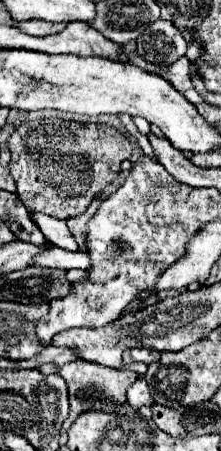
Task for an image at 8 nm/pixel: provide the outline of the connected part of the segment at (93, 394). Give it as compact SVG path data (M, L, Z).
M86 360L68 362L58 370L58 374L66 380L68 392L70 392L70 416L64 422L64 428L70 426L84 412L94 412L94 410L118 412L122 408L122 404L126 404L126 390L130 388L130 384L134 384L138 380L138 374L132 370L104 368L94 362L86 362Z

